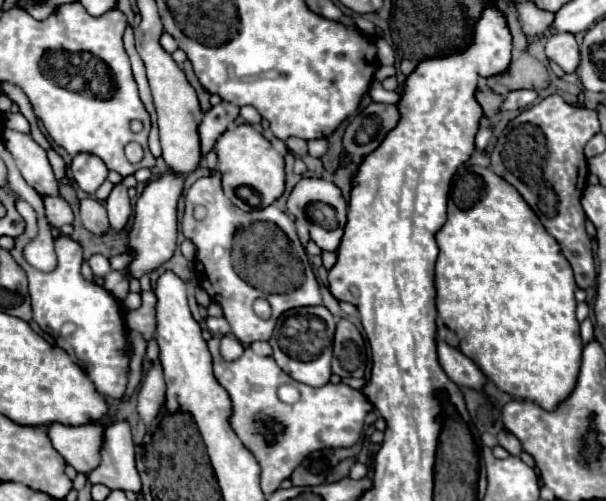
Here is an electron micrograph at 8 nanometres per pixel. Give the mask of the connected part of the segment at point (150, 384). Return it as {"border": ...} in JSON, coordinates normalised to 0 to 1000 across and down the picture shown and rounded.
{"border":[[[252,727],[229,770],[229,794],[226,794],[226,822],[239,842],[239,850],[246,850],[262,826],[269,790],[272,790],[269,735],[262,727]]]}

